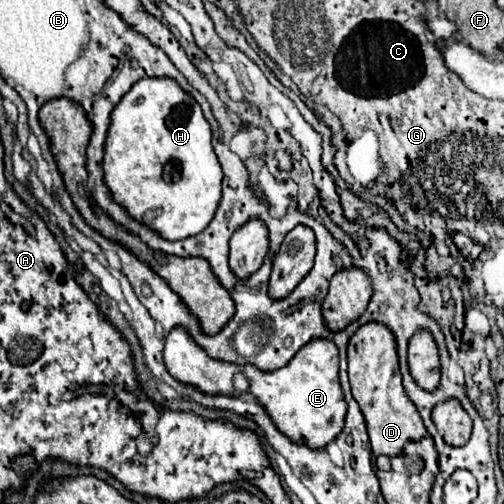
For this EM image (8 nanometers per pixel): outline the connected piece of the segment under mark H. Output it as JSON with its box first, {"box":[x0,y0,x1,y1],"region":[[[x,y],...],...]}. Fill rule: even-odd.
{"box":[103,78,221,240],"region":[[[171,78],[139,80],[113,108],[103,146],[103,182],[125,212],[157,232],[163,240],[183,240],[199,234],[211,222],[221,200],[221,166],[211,146],[211,128],[199,104]]]}

